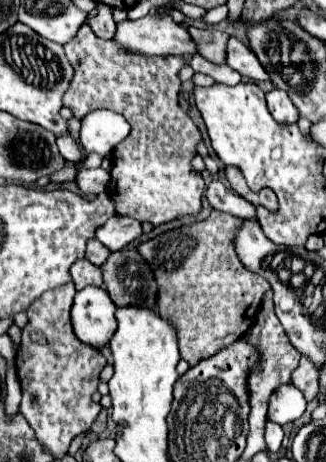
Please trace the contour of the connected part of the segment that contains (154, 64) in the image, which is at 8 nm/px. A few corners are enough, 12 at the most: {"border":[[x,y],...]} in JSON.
{"border":[[85,23],[63,105],[111,109],[117,213],[201,211],[203,141],[179,107],[183,57],[127,55]]}

